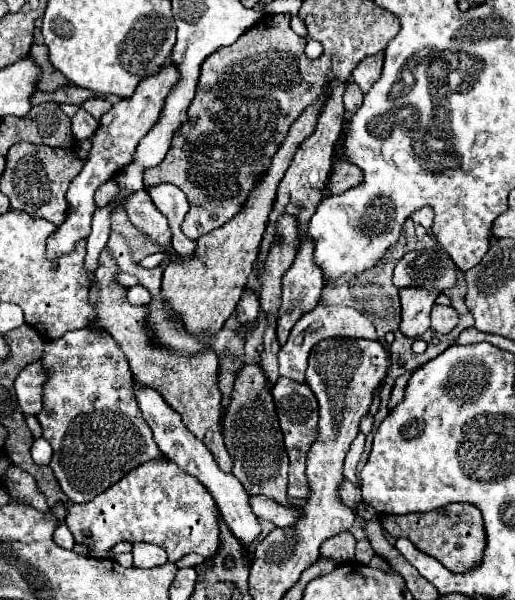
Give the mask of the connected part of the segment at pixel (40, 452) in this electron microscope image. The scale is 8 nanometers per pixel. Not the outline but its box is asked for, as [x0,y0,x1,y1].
[31,438,53,464]

